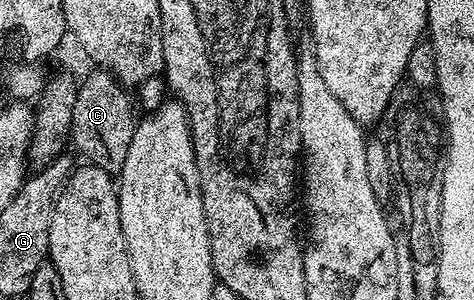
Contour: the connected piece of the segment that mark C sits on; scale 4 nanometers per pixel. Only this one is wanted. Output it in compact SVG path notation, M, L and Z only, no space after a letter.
M92 69L85 79L79 80L74 101L71 146L85 155L91 166L102 169L113 177L119 176L126 165L126 149L134 141L137 116L132 116L132 99L127 95L125 84L103 69Z

